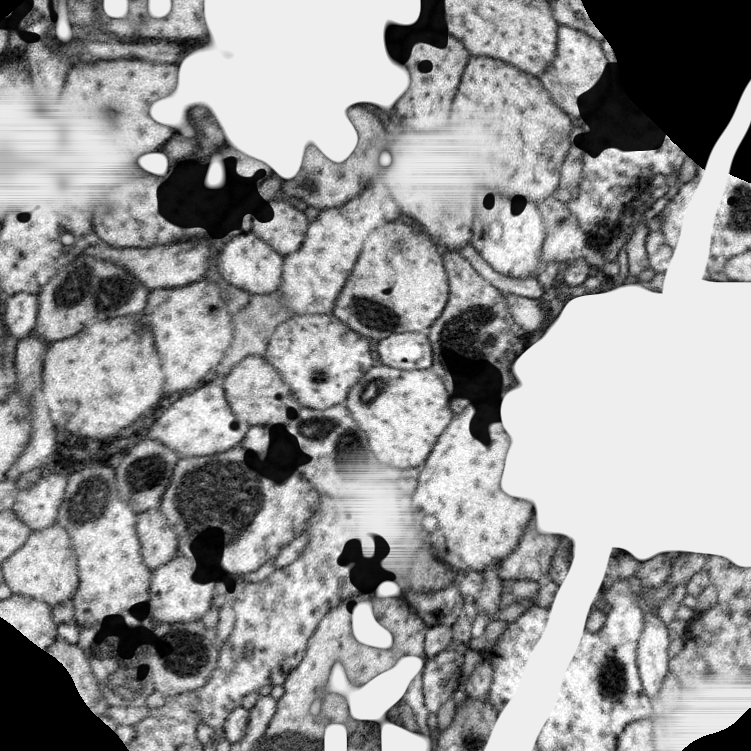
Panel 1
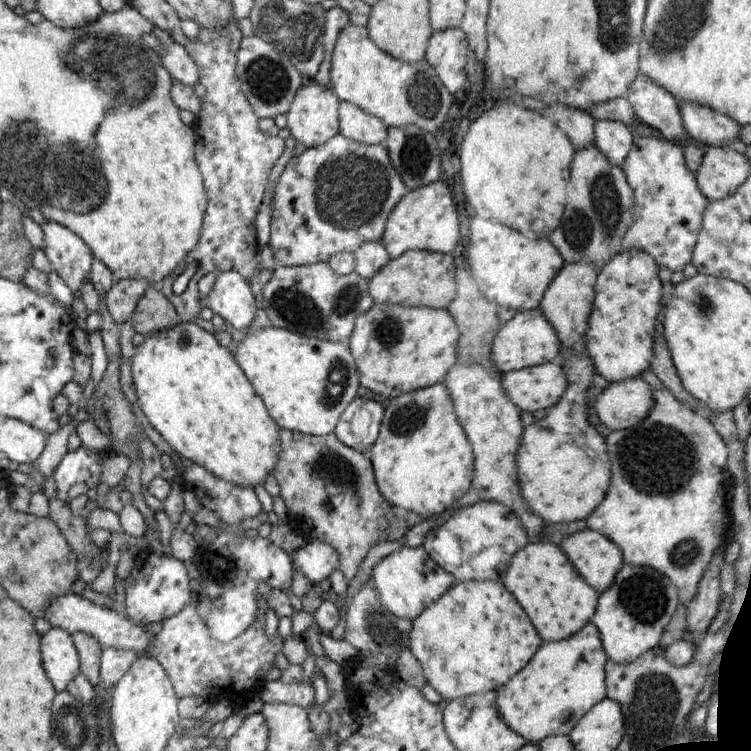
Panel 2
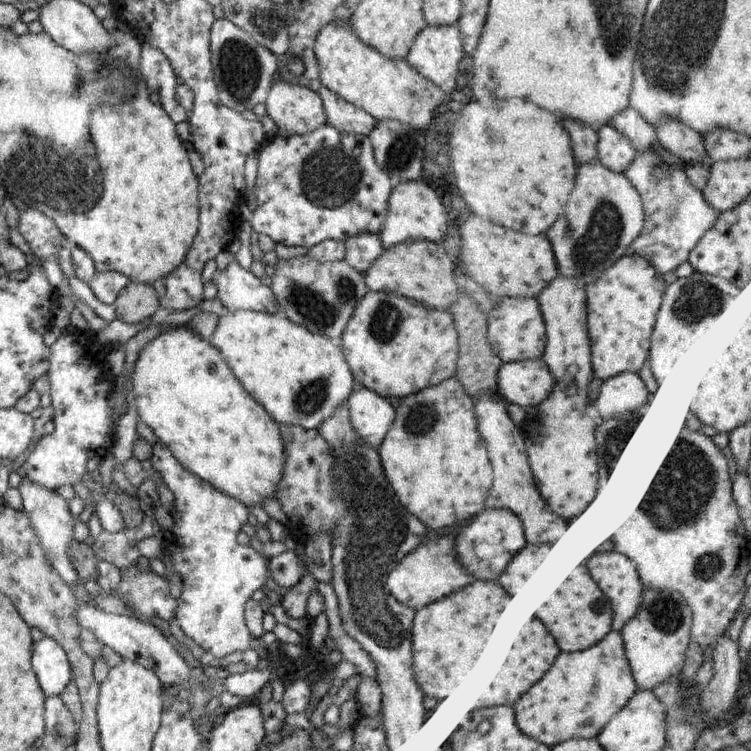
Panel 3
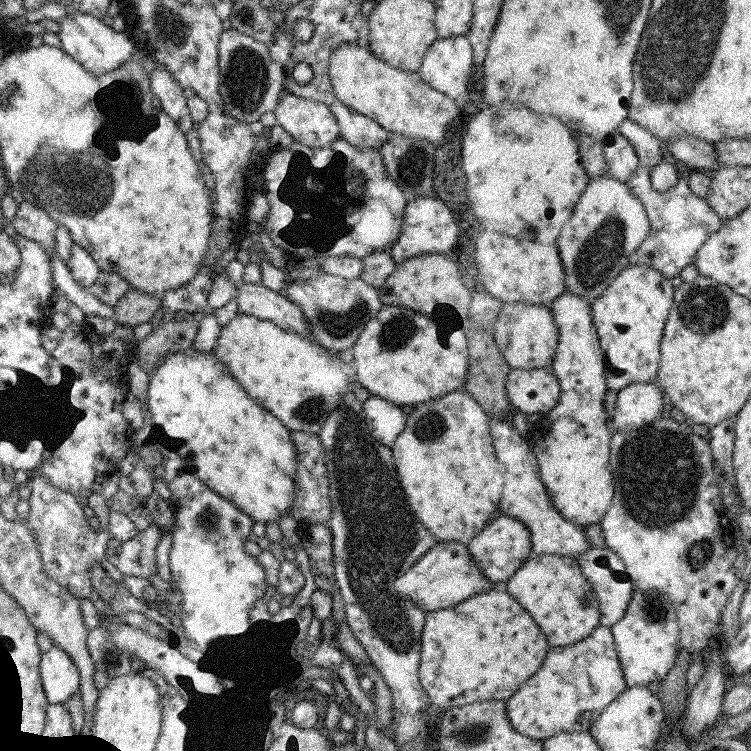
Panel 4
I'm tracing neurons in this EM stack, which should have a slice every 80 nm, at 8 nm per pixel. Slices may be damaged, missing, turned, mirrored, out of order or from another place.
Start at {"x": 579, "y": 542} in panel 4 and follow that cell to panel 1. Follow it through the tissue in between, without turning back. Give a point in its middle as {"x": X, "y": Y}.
{"x": 312, "y": 277}

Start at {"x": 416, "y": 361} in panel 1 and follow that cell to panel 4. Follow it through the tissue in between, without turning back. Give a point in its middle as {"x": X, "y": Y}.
{"x": 386, "y": 421}

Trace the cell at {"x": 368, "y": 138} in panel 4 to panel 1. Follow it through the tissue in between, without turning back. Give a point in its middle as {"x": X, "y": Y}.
{"x": 159, "y": 544}

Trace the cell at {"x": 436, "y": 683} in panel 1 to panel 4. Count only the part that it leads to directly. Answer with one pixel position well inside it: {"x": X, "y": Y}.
{"x": 31, "y": 221}

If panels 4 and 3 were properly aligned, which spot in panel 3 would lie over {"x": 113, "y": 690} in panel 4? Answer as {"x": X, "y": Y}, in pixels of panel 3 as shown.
{"x": 108, "y": 686}

